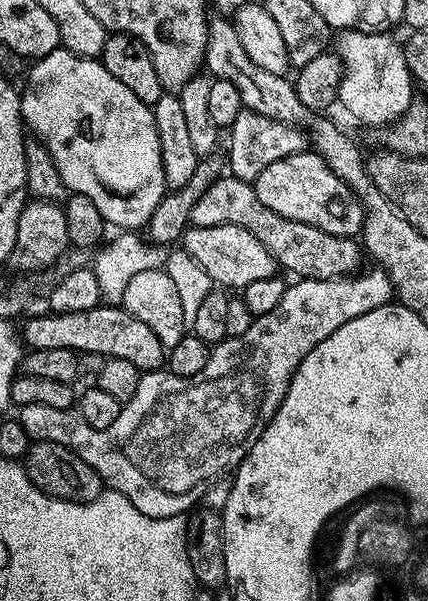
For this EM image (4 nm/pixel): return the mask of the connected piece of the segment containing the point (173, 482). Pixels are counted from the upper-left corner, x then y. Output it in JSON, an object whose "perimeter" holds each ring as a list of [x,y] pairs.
{"perimeter":[[[371,267],[367,273],[361,273],[336,279],[298,279],[287,284],[284,299],[280,299],[280,303],[276,303],[268,315],[254,318],[248,327],[246,337],[254,337],[254,358],[240,362],[238,369],[231,373],[217,369],[214,363],[207,365],[205,373],[192,378],[177,377],[169,371],[143,373],[136,387],[136,395],[125,401],[112,427],[88,427],[88,423],[84,423],[82,416],[74,409],[44,407],[40,403],[21,406],[17,410],[16,420],[34,441],[60,443],[80,455],[88,467],[98,472],[107,490],[124,495],[132,507],[144,515],[151,519],[177,518],[182,515],[178,513],[185,509],[193,510],[193,505],[209,494],[211,485],[225,474],[222,473],[225,469],[237,470],[250,449],[250,442],[262,434],[262,428],[272,419],[272,415],[276,415],[290,386],[290,377],[300,367],[304,355],[308,355],[316,343],[328,339],[336,327],[344,327],[348,319],[356,319],[376,307],[391,304],[394,288],[386,278],[386,272]]]}

